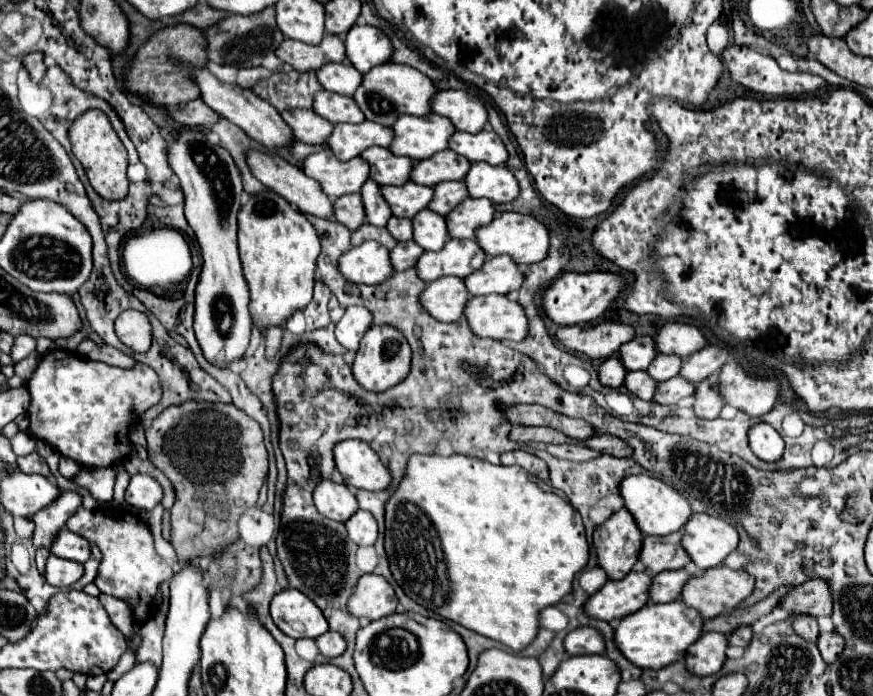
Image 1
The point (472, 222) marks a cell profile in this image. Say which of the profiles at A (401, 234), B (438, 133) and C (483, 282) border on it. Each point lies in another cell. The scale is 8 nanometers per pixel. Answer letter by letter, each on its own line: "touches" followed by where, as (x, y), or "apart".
A: apart
B: apart
C: apart

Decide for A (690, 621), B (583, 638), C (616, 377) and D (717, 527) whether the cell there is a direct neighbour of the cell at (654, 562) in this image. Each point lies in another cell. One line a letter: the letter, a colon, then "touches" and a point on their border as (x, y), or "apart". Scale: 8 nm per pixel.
A: apart
B: apart
C: apart
D: touches (683, 547)

